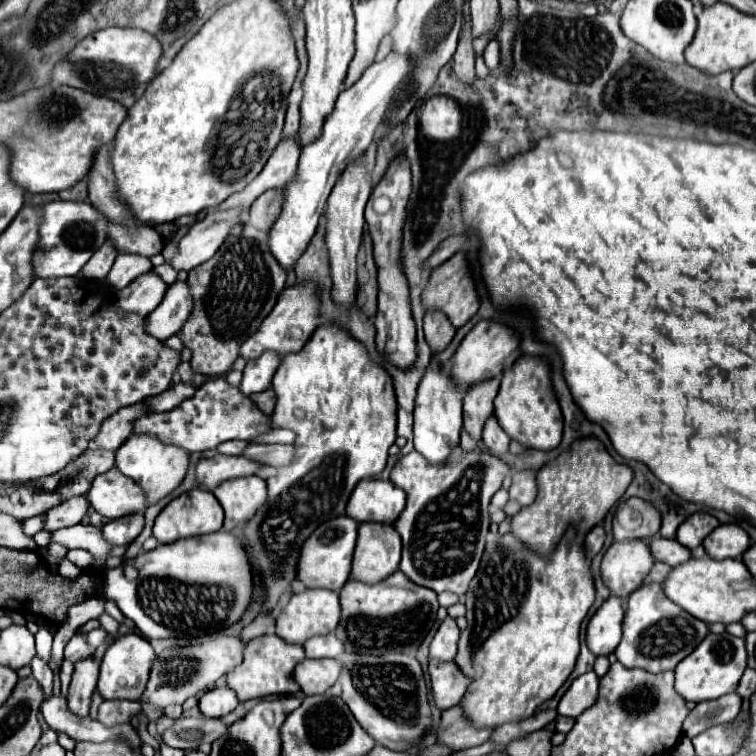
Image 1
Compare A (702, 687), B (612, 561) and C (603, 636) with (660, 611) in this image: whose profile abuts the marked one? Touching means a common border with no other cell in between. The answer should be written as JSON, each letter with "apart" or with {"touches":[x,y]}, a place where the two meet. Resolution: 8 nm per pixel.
{"A":{"touches":[691,651]},"B":{"touches":[633,591]},"C":{"touches":[622,627]}}

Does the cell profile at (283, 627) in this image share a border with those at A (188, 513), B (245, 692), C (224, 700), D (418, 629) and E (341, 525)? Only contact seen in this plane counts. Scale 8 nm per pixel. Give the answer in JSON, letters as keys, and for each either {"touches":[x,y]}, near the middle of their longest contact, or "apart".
{"A":"apart","B":{"touches":[285,640]},"C":"apart","D":{"touches":[340,611]},"E":{"touches":[322,588]}}

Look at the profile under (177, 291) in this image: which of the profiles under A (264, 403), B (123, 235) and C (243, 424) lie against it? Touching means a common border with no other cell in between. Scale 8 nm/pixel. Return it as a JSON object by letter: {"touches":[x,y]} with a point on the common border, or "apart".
{"A":"apart","B":"apart","C":"apart"}

